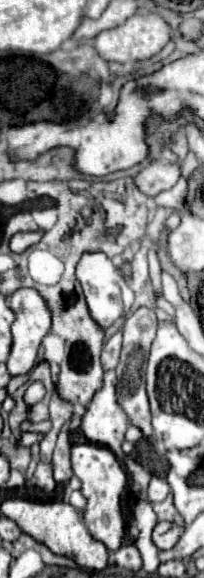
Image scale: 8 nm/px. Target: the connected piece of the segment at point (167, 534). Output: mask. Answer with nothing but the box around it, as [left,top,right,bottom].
[152,521,180,549]

